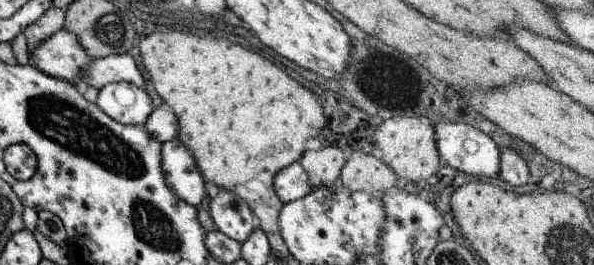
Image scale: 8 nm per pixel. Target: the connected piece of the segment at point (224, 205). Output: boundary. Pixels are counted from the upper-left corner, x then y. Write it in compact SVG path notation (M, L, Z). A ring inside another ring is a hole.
M218 189L208 200L208 209L217 230L241 244L256 225L252 210L231 191Z

